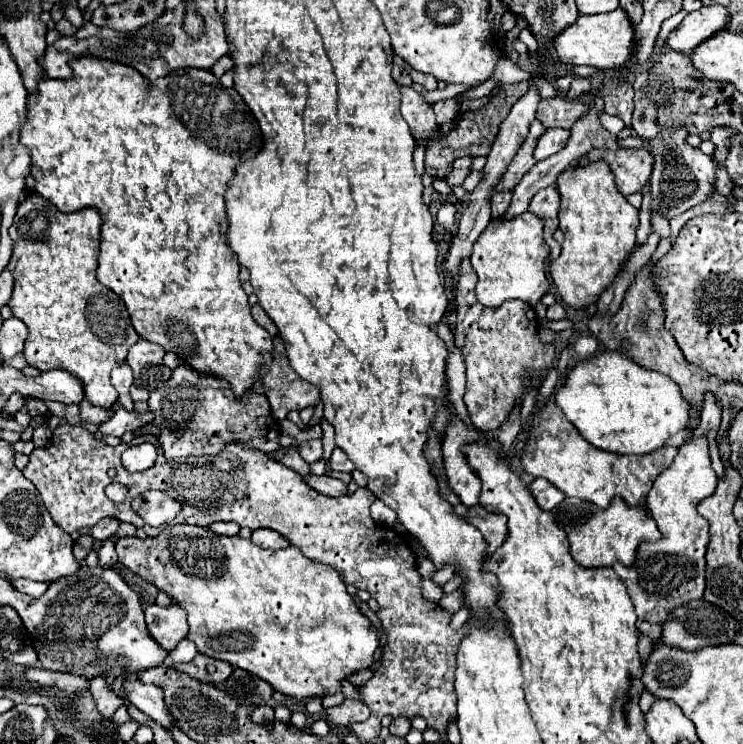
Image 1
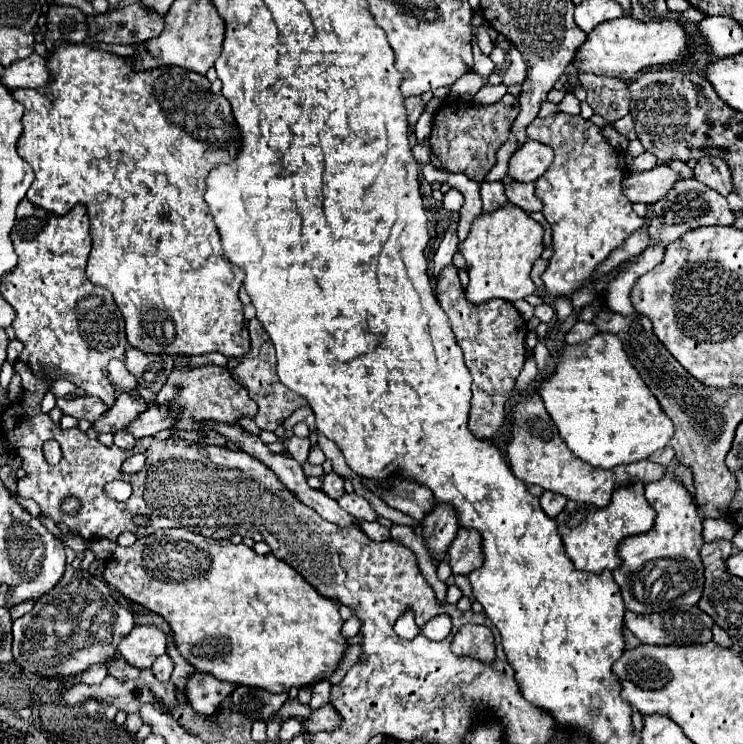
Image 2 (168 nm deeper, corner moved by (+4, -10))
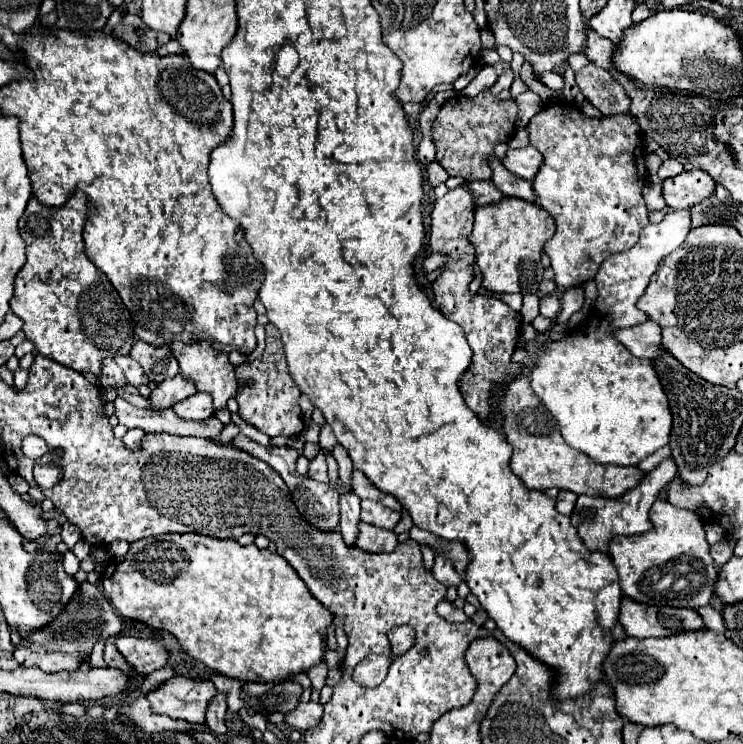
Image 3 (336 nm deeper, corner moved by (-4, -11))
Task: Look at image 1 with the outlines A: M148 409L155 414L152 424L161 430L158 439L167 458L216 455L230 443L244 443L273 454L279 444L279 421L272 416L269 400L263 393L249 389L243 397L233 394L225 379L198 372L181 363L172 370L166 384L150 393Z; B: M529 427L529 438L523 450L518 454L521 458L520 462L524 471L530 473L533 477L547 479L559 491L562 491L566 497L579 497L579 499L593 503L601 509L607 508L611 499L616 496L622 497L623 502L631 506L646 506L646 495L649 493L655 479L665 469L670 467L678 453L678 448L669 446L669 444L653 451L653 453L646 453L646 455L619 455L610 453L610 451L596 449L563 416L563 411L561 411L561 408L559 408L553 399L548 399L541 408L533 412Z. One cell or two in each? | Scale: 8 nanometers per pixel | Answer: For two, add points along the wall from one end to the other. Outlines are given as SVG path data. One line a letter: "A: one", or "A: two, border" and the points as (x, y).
A: one
B: one

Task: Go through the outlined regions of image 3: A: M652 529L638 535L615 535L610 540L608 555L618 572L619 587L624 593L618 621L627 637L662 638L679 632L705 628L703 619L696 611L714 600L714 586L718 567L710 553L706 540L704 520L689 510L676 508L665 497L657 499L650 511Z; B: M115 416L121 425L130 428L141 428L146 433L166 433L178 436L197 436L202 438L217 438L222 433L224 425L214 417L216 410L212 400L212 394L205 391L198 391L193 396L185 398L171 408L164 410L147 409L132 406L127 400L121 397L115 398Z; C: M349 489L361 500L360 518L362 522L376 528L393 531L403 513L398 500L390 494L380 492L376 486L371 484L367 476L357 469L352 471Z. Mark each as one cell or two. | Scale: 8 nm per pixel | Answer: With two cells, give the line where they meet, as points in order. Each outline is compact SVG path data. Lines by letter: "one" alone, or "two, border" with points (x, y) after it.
A: two, border (624, 595), (648, 605), (686, 606), (695, 609)
B: two, border (172, 407), (178, 415), (184, 418), (204, 420), (211, 416), (213, 417)
C: two, border (361, 500), (364, 498), (372, 499), (401, 511)

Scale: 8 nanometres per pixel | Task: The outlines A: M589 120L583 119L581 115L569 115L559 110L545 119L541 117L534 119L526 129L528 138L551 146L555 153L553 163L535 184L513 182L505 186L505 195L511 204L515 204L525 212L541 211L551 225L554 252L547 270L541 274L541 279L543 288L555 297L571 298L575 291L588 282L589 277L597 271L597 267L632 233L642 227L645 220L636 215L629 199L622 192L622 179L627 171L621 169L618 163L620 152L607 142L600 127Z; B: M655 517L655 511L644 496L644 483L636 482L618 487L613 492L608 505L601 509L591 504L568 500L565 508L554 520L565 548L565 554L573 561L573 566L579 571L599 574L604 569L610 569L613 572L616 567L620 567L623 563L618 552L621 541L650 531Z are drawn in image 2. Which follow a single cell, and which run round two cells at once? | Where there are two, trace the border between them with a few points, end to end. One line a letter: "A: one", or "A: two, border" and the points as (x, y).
A: two, border (534, 184), (534, 193), (541, 202), (542, 211)
B: one

